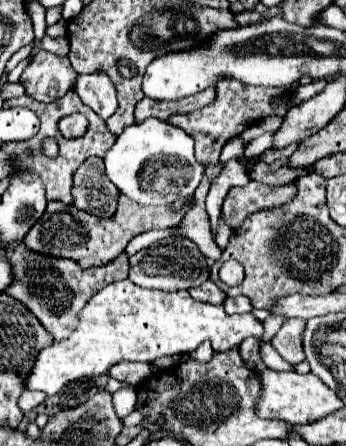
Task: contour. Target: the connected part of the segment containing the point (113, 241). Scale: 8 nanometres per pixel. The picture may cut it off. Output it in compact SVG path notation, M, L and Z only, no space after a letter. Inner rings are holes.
M121 193L117 213L111 219L99 219L99 217L93 217L89 213L81 213L75 205L49 201L41 221L37 221L37 225L33 225L33 229L29 229L29 233L25 235L25 245L31 247L33 251L39 251L39 253L71 257L81 267L105 265L105 263L113 261L119 253L123 253L127 243L135 235L151 231L151 229L167 229L167 227L177 225L185 217L185 213L189 209L193 209L193 205L195 203L189 201L189 205L185 205L185 209L181 209L181 213L173 213L173 209L169 209L169 205L141 207L135 201L129 201L129 197L125 197Z

